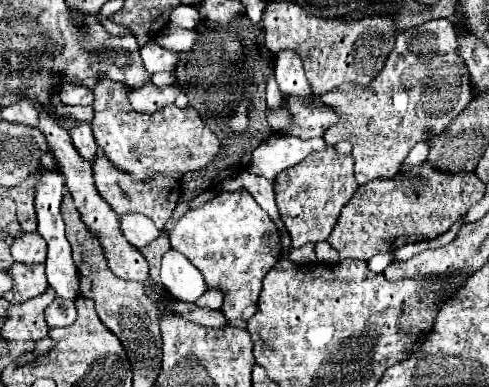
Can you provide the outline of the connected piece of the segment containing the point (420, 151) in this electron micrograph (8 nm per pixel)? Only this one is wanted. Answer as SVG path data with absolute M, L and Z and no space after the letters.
M419 142L419 144L407 154L407 160L405 160L405 164L403 164L403 172L407 172L407 168L411 168L411 166L415 166L415 164L425 162L425 160L427 160L427 152L429 152L427 142Z

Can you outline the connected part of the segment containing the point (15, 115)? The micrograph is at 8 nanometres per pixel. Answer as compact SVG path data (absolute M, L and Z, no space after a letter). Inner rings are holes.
M21 98L13 106L1 108L1 116L3 116L3 120L9 120L13 124L27 124L31 128L37 128L39 126L39 114L35 112L33 104L27 98L25 100Z

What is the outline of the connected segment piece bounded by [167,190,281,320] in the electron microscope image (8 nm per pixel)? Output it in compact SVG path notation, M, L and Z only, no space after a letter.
M235 190L235 192L221 192L213 200L205 202L197 210L189 210L173 230L167 234L171 248L181 252L195 264L195 268L203 274L207 284L211 288L223 288L227 292L223 302L223 314L227 320L249 320L257 312L257 296L261 288L261 280L269 272L271 266L279 260L279 230L271 222L269 214L253 200L253 196L247 190Z

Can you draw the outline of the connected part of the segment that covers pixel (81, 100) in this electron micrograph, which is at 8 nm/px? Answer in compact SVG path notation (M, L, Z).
M67 84L60 93L60 99L65 105L91 106L93 104L93 90L83 88L83 86L74 86Z

